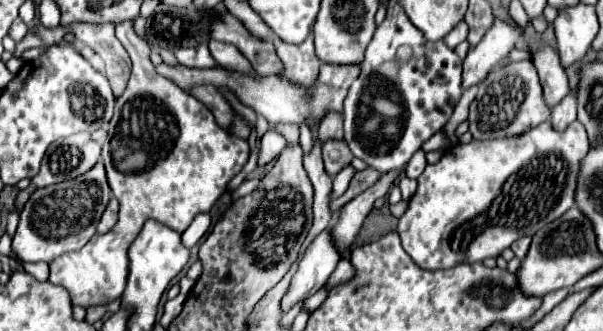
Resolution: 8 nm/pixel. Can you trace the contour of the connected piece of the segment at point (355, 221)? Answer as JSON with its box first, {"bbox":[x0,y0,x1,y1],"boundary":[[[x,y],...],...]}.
{"bbox":[332,169,404,253],"boundary":[[[404,169],[382,173],[382,177],[372,187],[368,187],[364,193],[360,193],[358,197],[354,197],[350,203],[346,203],[340,209],[338,223],[332,227],[332,235],[334,235],[336,247],[338,247],[340,253],[346,247],[352,245],[352,241],[358,235],[358,231],[362,227],[362,221],[370,213],[374,201],[380,199],[380,197],[384,197],[384,195],[388,195],[388,191],[392,189],[392,185],[398,181],[400,175],[404,175]]]}

